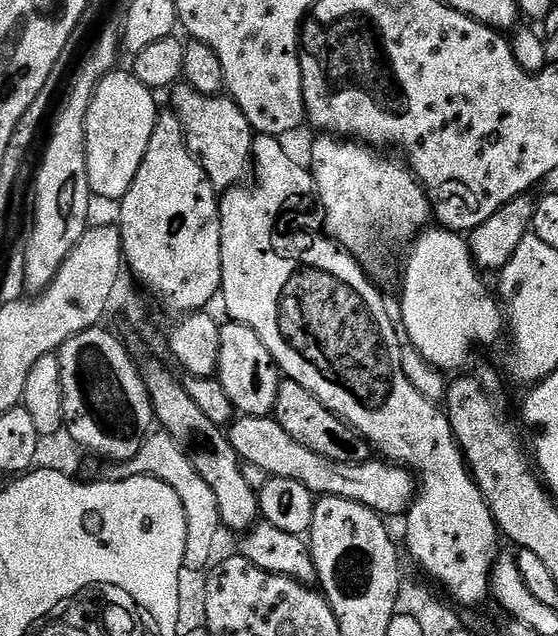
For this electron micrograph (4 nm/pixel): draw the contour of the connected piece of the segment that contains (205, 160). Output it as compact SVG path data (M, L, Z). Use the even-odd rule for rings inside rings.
M186 84L176 85L170 94L169 106L177 120L181 120L189 152L201 164L212 188L222 192L240 185L246 179L243 177L252 173L251 146L256 140L249 120L245 120L245 112L241 112L239 105L229 96L202 94Z

